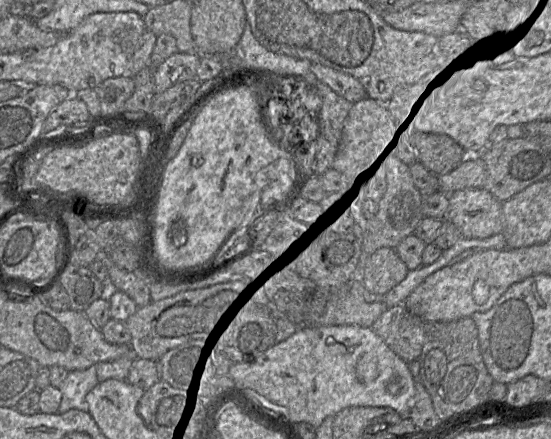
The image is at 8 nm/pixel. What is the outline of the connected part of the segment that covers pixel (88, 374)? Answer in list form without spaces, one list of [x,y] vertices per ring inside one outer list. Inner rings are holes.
[[[95,365],[86,369],[68,371],[67,377],[58,387],[62,398],[56,413],[61,414],[70,409],[87,412],[88,404],[85,396],[98,382]]]

